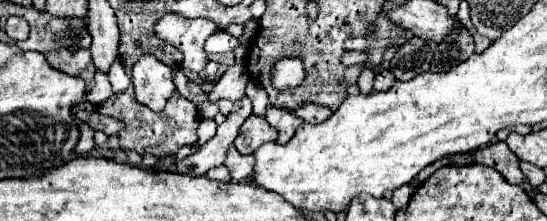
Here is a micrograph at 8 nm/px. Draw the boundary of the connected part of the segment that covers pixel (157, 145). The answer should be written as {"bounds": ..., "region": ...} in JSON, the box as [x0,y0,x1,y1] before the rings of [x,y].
{"bounds":[99,87,199,157],"region":[[[129,87],[127,91],[111,95],[105,103],[101,103],[99,113],[109,115],[109,117],[117,117],[125,125],[129,125],[119,132],[118,137],[122,135],[127,139],[129,146],[142,156],[151,154],[155,157],[161,157],[161,155],[177,153],[179,147],[193,145],[197,141],[195,129],[199,125],[199,111],[191,101],[187,101],[178,91],[173,93],[163,111],[155,112],[151,111],[147,105],[137,103],[135,95],[133,95],[133,87]]]}

